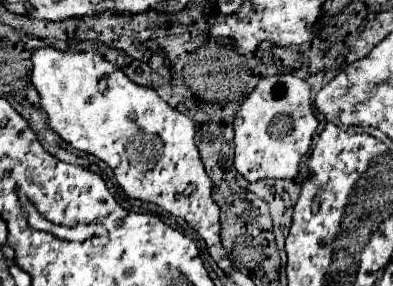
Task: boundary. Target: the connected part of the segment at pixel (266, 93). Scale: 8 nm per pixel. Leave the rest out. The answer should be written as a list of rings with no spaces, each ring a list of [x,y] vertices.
[[[291,73],[261,79],[233,119],[235,169],[247,181],[297,179],[301,157],[309,151],[317,125],[311,109],[311,87],[303,79]]]

